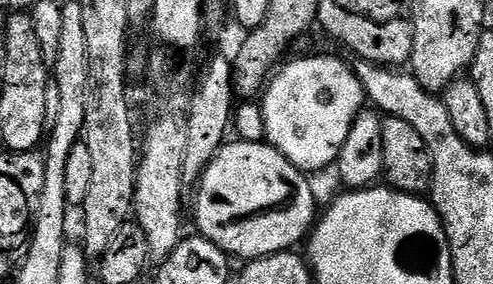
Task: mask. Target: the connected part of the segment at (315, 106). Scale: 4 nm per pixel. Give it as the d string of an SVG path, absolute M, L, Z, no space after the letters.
M318 54L315 58L298 58L295 62L289 62L287 61L271 77L260 98L260 105L264 112L264 124L266 125L266 141L275 146L300 171L311 172L310 170L322 170L325 166L333 167L340 156L340 148L344 148L344 140L348 140L348 132L352 132L352 124L356 120L356 116L363 110L364 103L367 101L366 93L362 91L362 82L355 74L354 67L349 61L347 63L341 62L340 59L333 58L330 54Z

